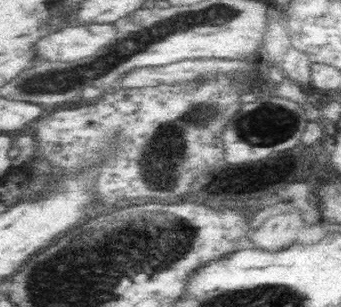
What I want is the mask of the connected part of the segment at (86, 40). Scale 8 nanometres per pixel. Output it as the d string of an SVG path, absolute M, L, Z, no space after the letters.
M114 23L70 25L38 41L38 55L50 62L79 62L118 39Z

